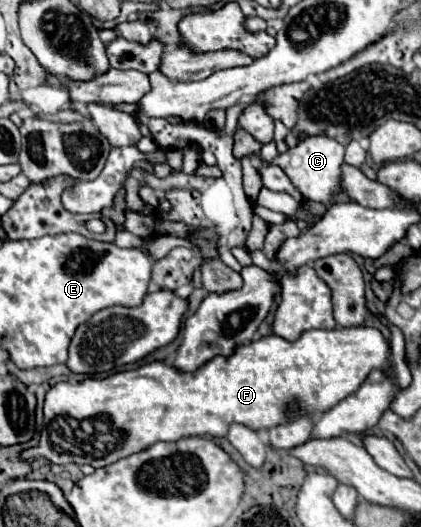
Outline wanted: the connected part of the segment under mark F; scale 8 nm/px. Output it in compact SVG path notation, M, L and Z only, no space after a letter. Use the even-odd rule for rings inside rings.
M343 327L343 329L319 329L305 331L295 343L289 343L277 335L263 337L259 341L251 341L247 345L239 345L233 357L213 357L201 369L193 373L181 373L173 367L163 365L161 361L149 363L131 371L115 373L107 379L85 379L81 383L57 383L45 401L45 419L49 419L47 427L41 433L41 443L35 449L23 451L23 459L33 461L43 455L51 463L77 463L77 465L93 465L95 469L115 463L123 457L139 453L159 441L179 441L183 437L225 437L231 423L241 423L253 431L271 429L275 425L289 423L293 419L291 403L297 401L297 415L313 415L323 413L337 405L347 395L355 393L367 375L373 369L379 369L393 377L393 367L389 363L391 347L387 339L375 327ZM93 419L91 429L83 429L81 421Z

